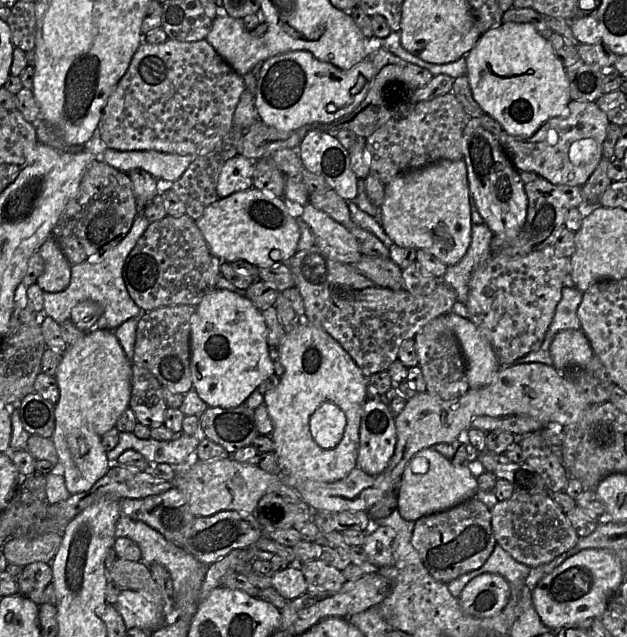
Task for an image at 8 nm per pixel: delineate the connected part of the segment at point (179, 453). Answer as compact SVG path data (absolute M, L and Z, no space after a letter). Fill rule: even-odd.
M200 425L194 436L180 433L169 441L140 439L133 433L120 432L118 443L113 449L107 451L107 458L110 464L116 464L122 452L133 449L142 454L148 462L166 463L175 467L183 464L189 454L196 450L199 440L205 438Z

